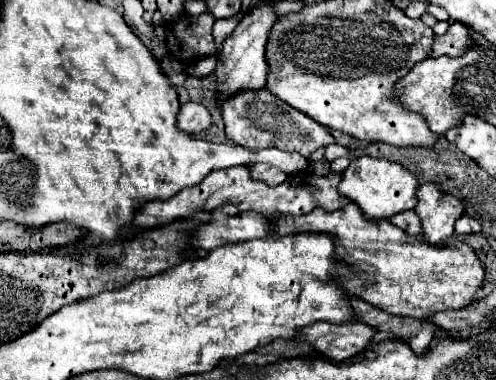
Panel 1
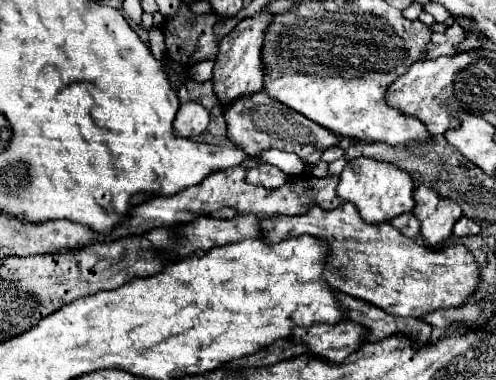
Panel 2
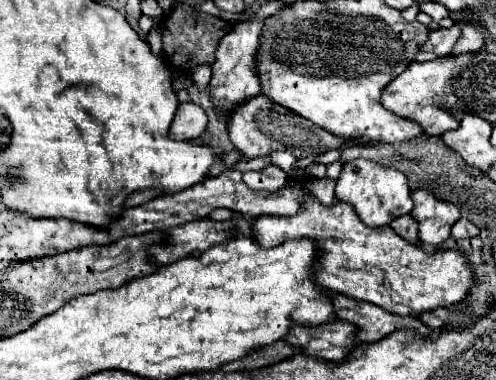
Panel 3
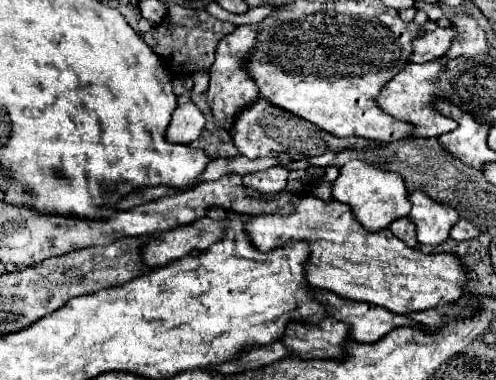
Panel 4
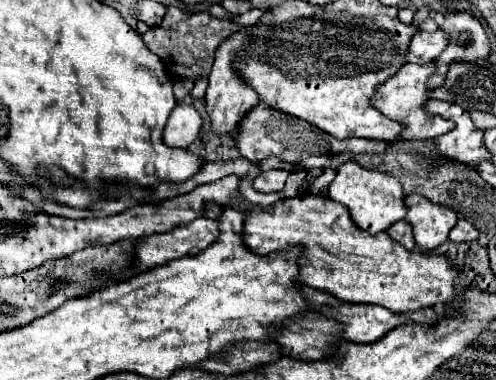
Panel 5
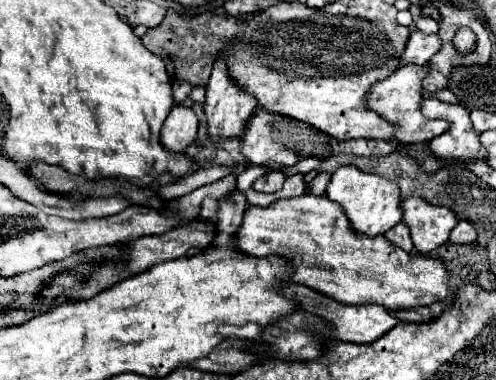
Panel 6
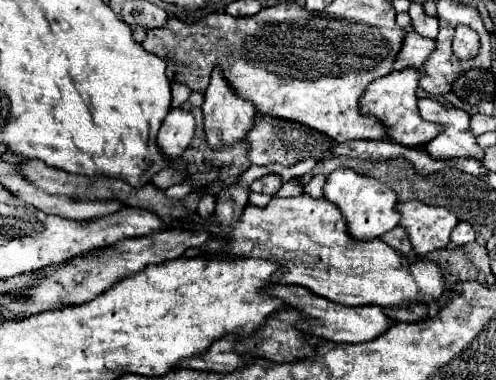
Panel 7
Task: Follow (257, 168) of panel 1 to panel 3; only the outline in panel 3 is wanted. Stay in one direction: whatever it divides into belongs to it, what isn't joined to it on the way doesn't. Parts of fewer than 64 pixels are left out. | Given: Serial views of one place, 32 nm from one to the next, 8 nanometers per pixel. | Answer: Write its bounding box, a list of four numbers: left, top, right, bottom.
[244,166,288,192]

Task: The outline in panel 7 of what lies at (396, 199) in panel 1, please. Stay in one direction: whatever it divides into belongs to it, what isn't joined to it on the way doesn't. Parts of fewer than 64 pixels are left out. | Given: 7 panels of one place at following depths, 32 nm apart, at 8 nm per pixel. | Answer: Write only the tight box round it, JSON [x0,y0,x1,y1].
[324,170,400,240]

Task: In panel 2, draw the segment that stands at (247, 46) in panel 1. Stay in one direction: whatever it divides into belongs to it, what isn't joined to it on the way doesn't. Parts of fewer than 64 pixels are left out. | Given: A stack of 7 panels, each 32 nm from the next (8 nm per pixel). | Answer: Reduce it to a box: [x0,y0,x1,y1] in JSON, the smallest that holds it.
[212,12,272,106]

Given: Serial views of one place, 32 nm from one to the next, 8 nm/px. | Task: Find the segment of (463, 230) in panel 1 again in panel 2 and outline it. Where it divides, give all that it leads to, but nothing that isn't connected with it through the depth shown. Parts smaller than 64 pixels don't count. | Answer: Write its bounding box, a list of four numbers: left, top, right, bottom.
[452,218,480,238]

